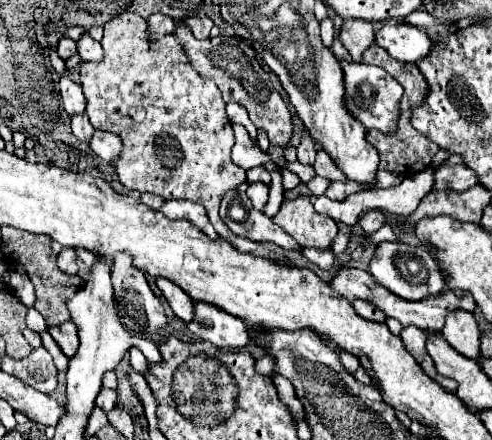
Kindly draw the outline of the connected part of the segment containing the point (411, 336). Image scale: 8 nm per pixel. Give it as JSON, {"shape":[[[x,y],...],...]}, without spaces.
{"shape":[[[405,327],[405,329],[401,331],[401,341],[403,341],[405,349],[413,355],[413,359],[421,365],[421,369],[423,369],[435,383],[439,383],[443,389],[447,389],[447,391],[453,393],[453,389],[457,389],[457,383],[441,377],[441,375],[433,369],[433,359],[431,359],[429,353],[425,351],[427,335],[429,335],[429,333],[425,333],[425,331],[417,329],[417,327]]]}

